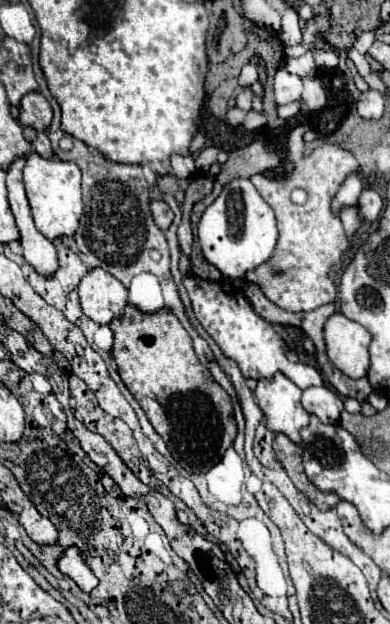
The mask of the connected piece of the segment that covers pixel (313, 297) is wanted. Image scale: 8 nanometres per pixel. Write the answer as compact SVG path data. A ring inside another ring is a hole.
M310 121L298 123L288 134L288 151L294 161L294 173L286 179L268 179L263 174L255 174L250 181L256 185L258 193L272 207L278 223L278 245L274 255L266 265L246 273L246 281L258 283L266 297L286 311L312 311L320 305L332 303L336 299L336 285L328 277L332 265L336 265L348 249L348 239L342 221L328 209L332 197L350 173L360 175L360 165L356 157L342 149L340 145L316 147L308 157L303 155L304 133L310 129ZM294 189L304 189L308 199L304 205L294 205L290 193Z

